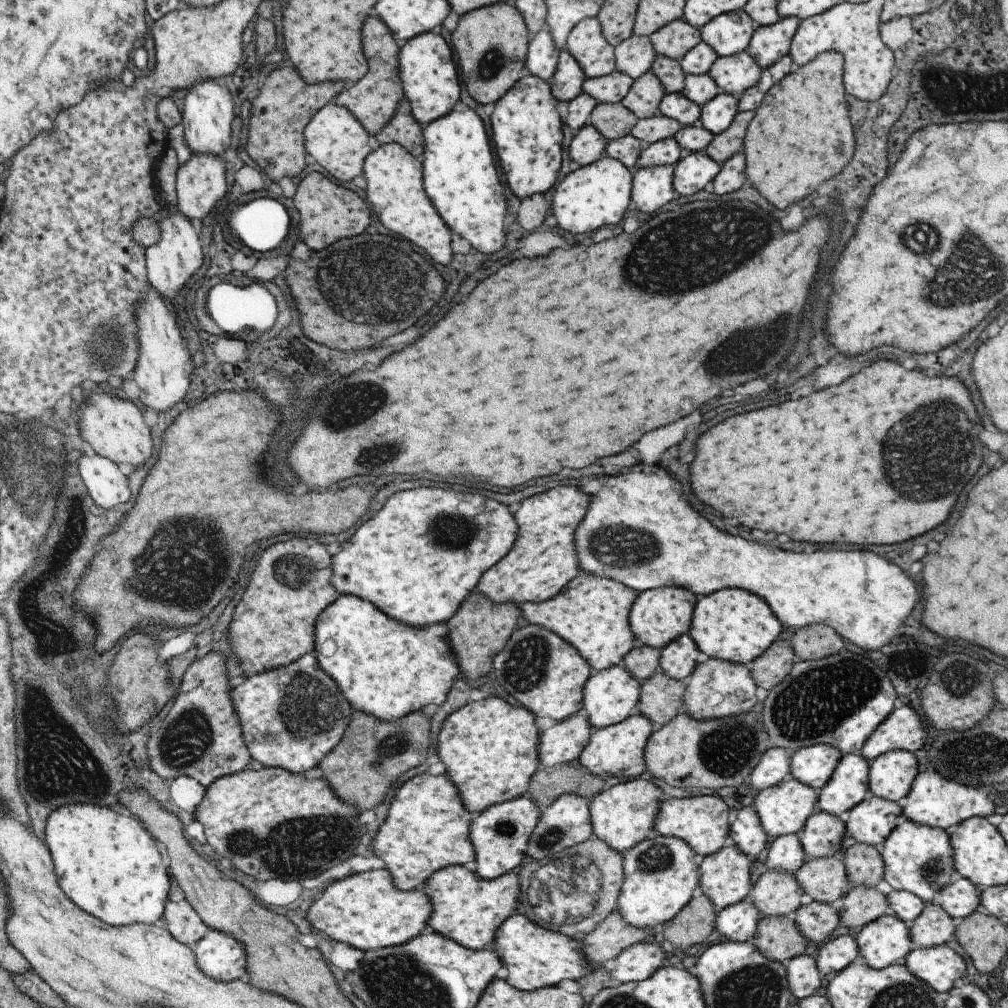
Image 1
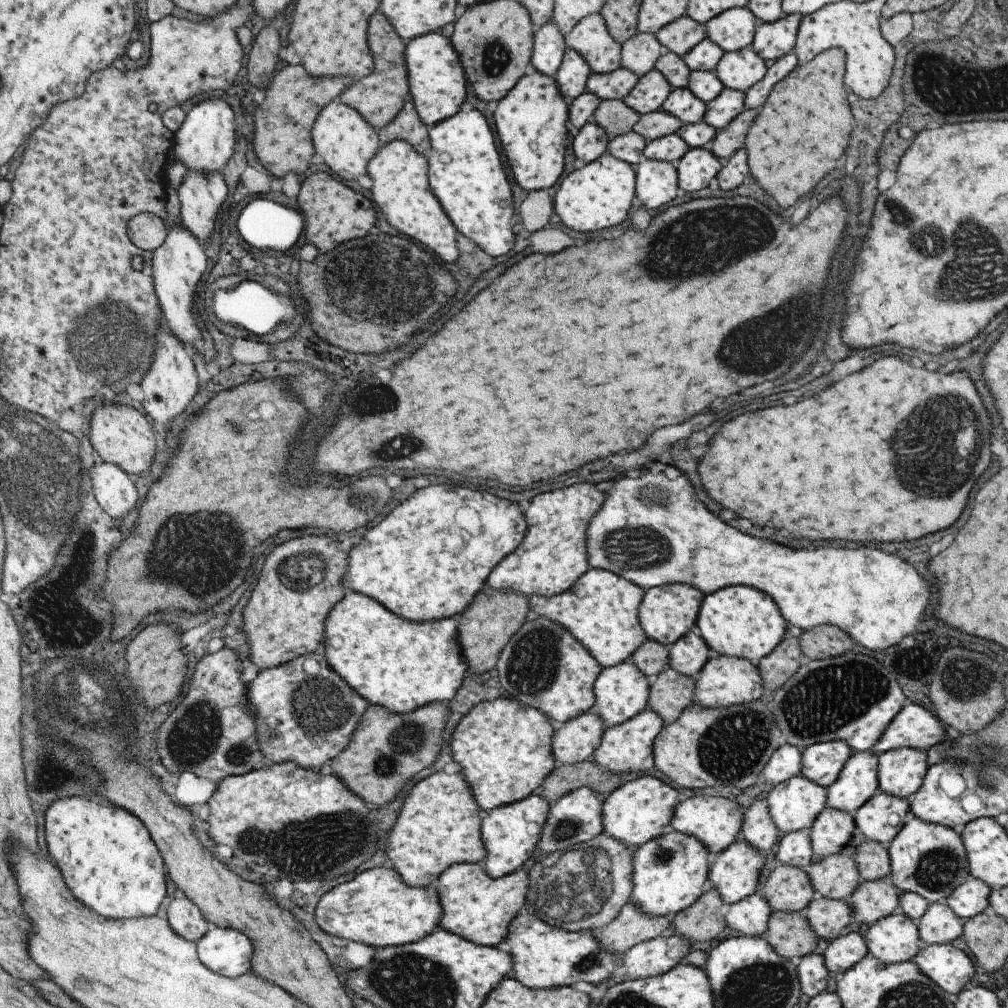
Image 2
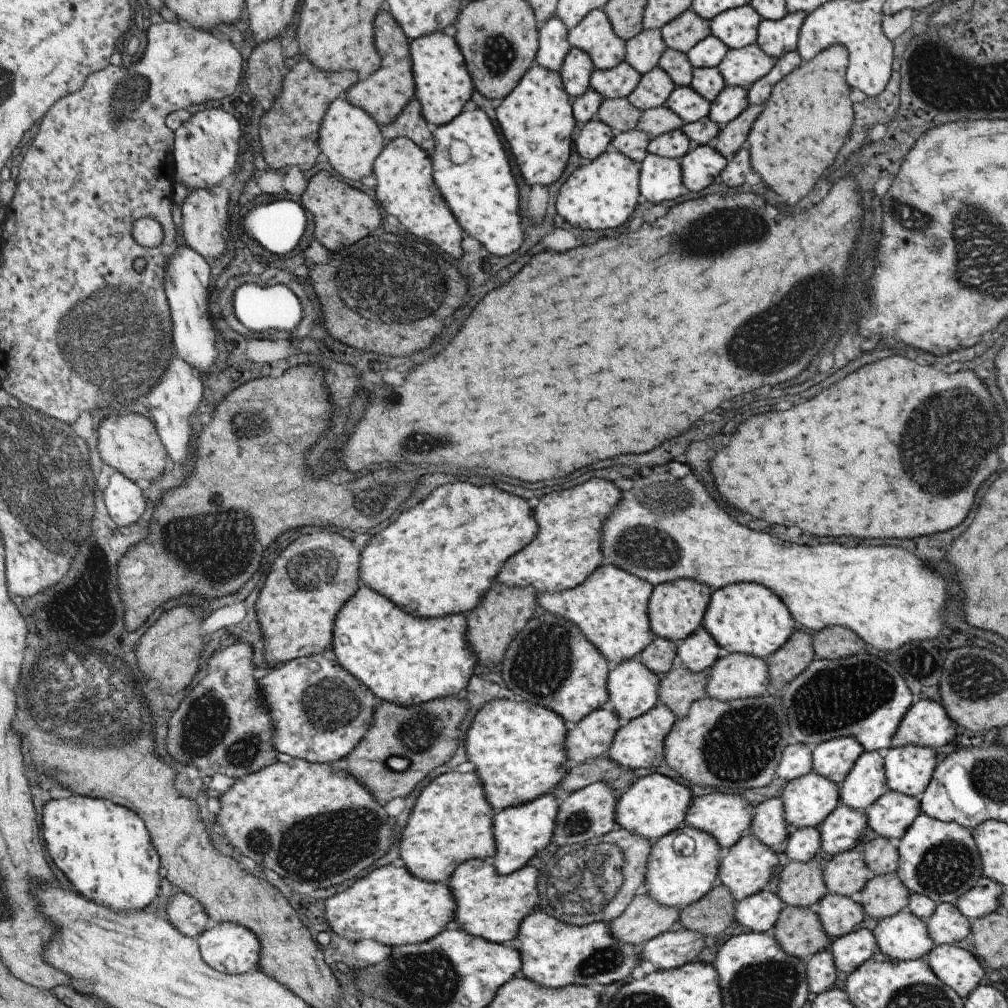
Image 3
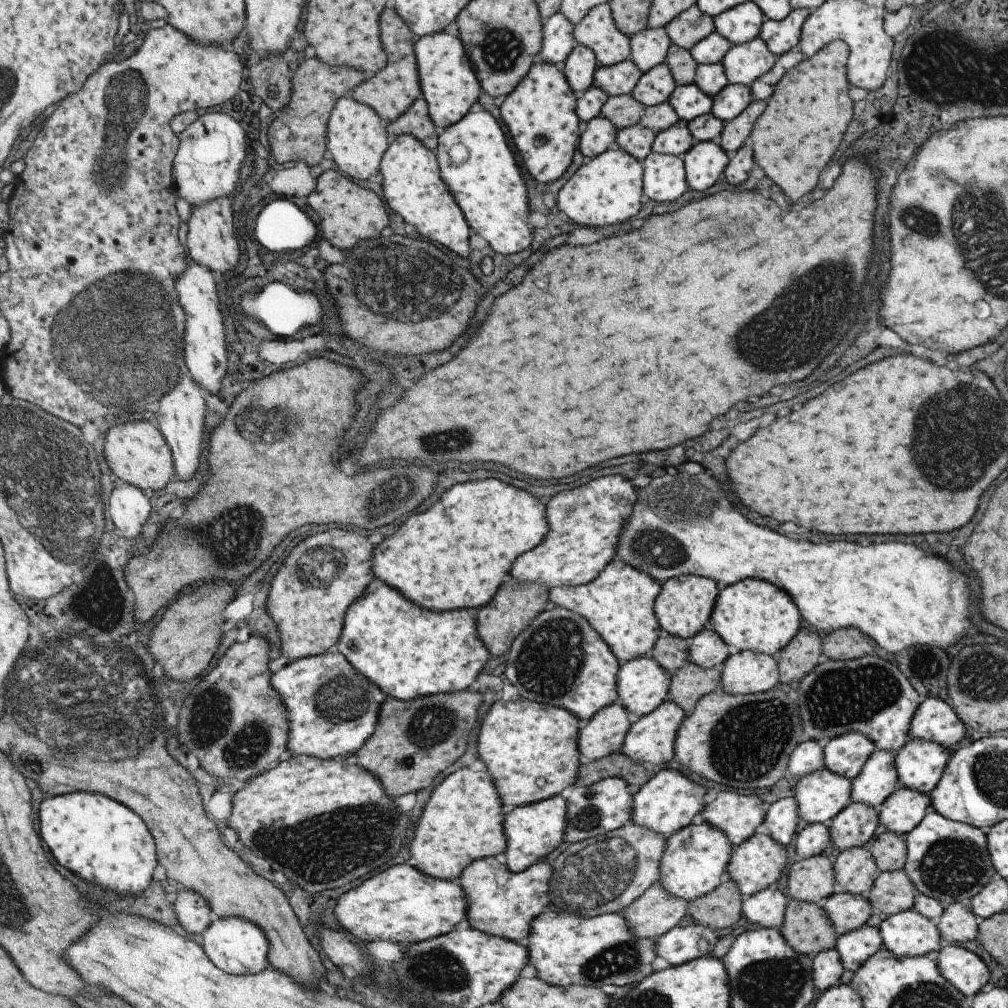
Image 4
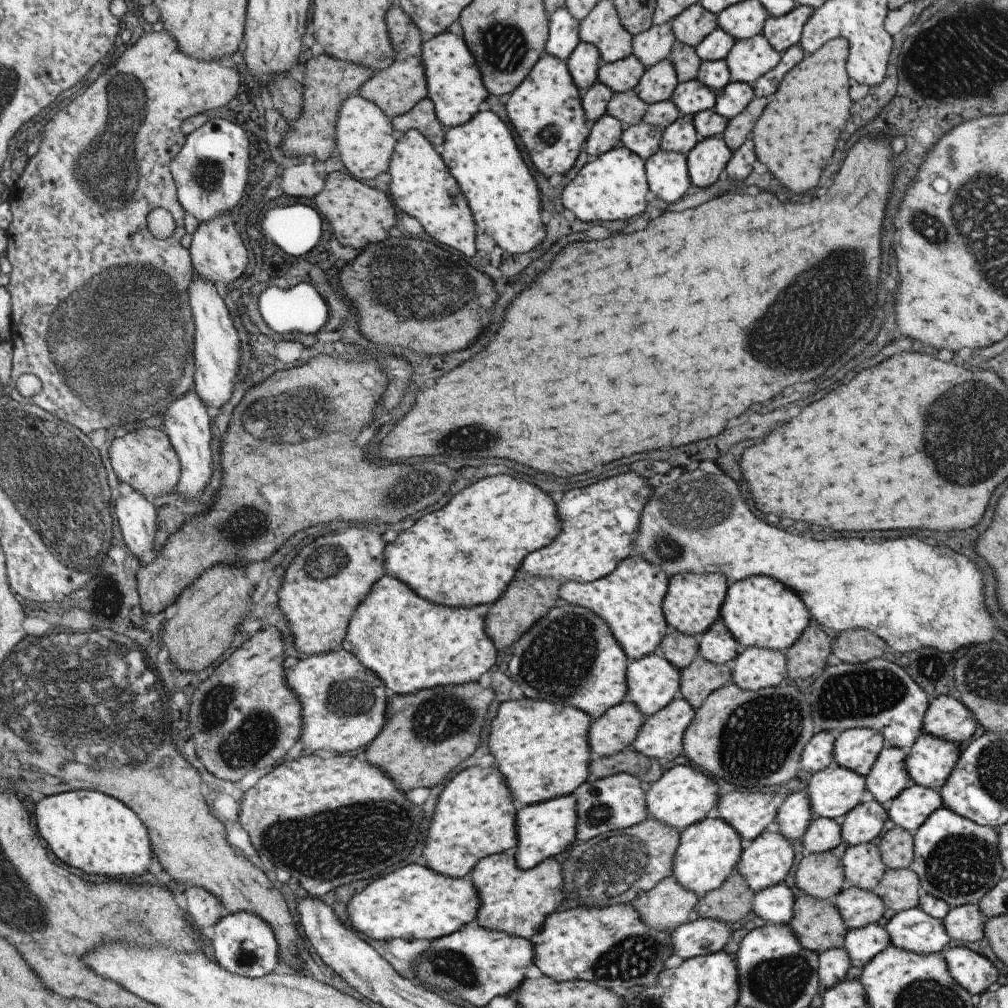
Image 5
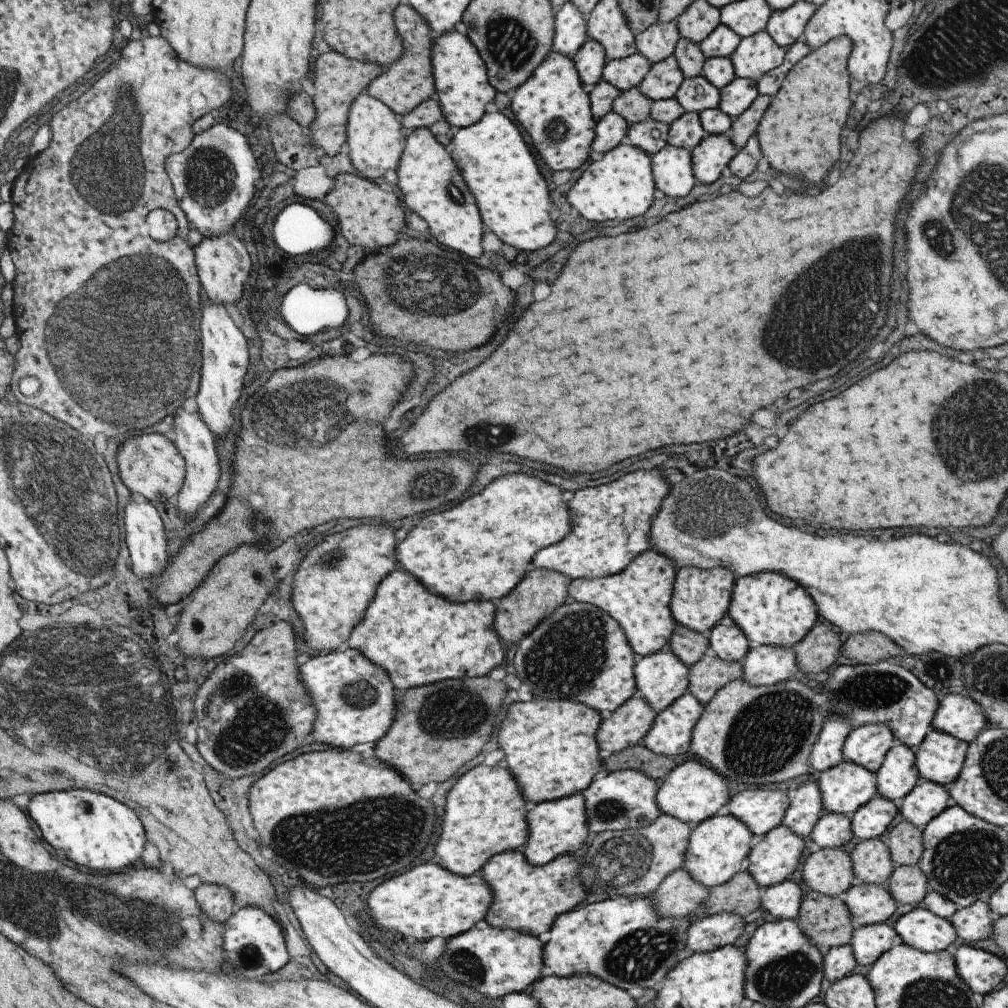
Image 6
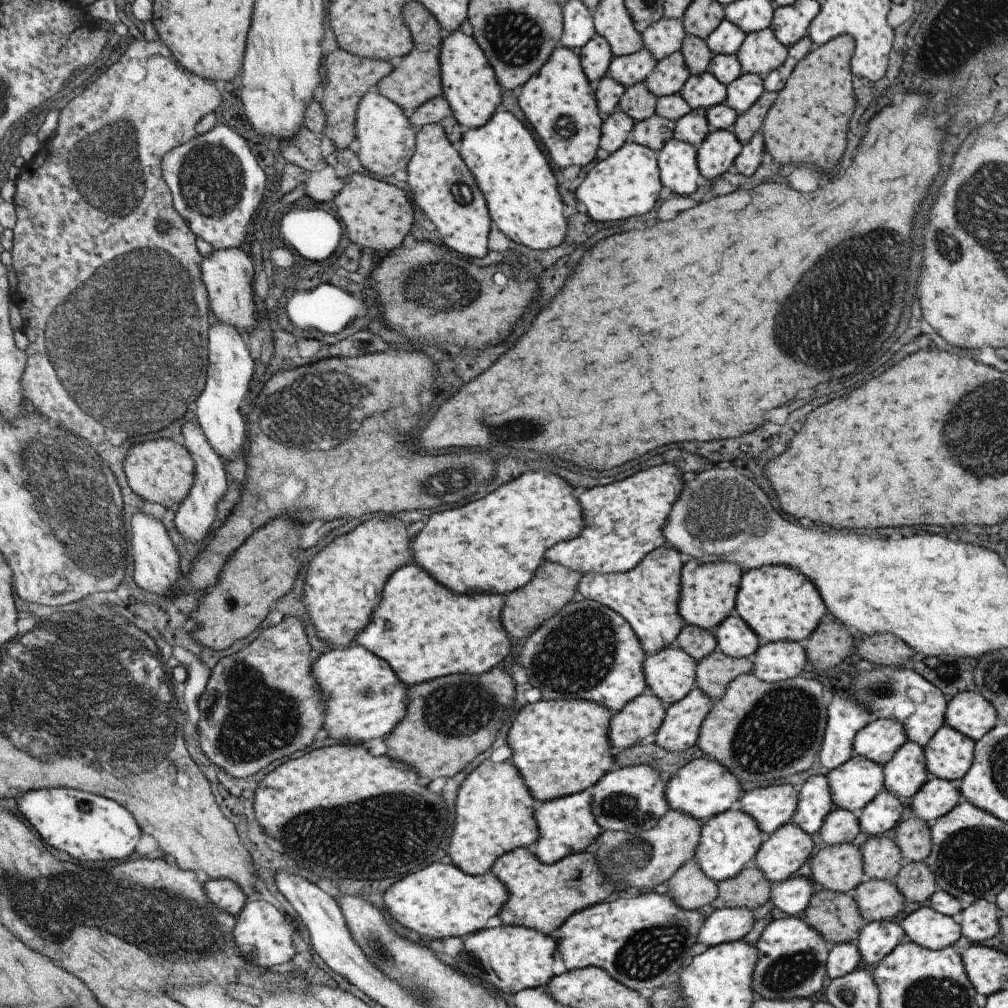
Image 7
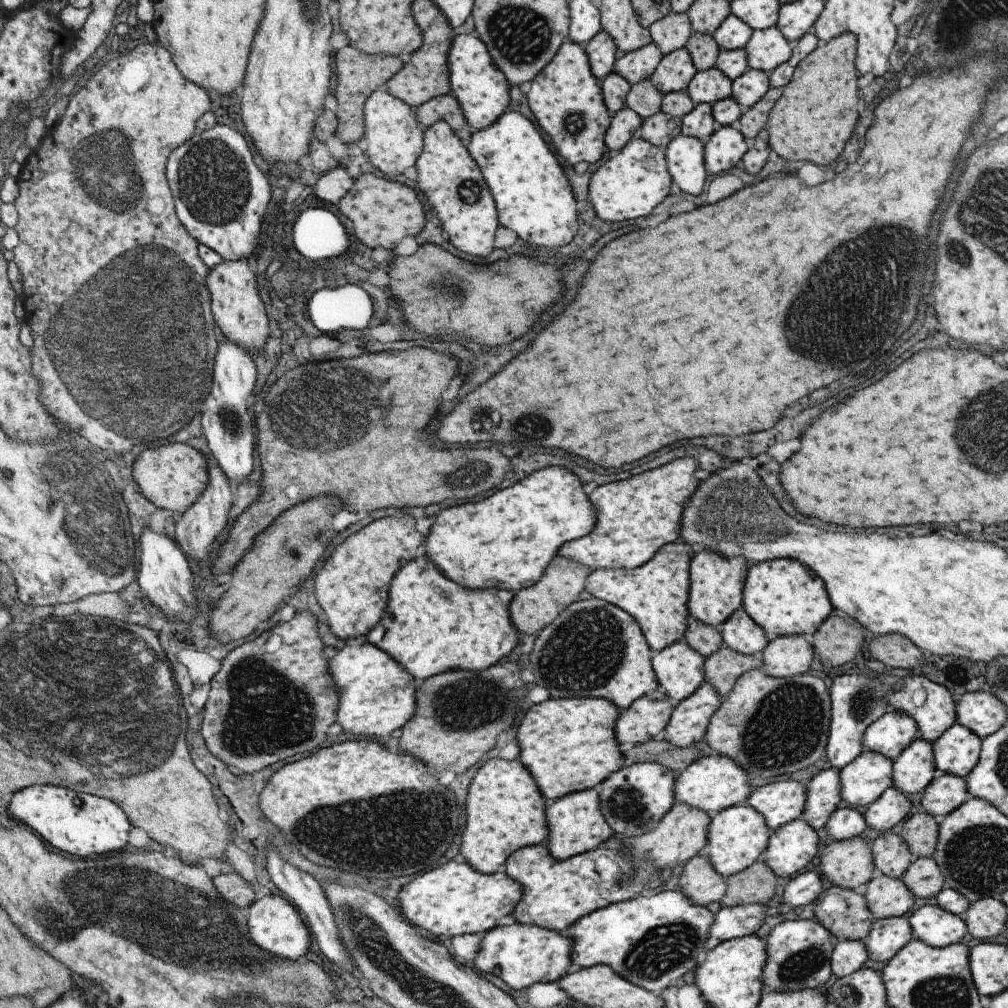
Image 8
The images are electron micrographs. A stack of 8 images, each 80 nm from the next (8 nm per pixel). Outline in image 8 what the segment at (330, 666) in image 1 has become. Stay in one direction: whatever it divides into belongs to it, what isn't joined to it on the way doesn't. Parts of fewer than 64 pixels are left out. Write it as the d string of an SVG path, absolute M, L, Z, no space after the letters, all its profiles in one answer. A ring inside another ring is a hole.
M417 554L391 579L386 609L363 640L386 652L417 683L445 671L482 671L505 658L520 642L520 634L508 615L512 598L503 604L503 596L511 594L507 590L495 592L495 588L461 588L445 580L425 560L425 554Z

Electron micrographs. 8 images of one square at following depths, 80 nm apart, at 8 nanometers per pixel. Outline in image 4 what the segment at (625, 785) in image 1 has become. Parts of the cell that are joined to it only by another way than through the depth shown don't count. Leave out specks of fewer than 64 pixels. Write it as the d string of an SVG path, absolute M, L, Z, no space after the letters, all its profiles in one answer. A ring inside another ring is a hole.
M663 769L653 776L641 788L634 792L632 800L632 820L639 826L658 832L664 837L671 836L680 828L687 826L695 814L700 814L706 804L703 801L705 788L685 777L680 771Z

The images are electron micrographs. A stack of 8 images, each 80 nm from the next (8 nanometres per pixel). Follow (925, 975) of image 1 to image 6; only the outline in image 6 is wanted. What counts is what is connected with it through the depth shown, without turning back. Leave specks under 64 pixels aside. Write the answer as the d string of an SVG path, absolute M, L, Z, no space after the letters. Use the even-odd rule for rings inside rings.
M959 946L955 950L955 972L969 986L972 993L989 994L1007 974L1004 962L971 946Z

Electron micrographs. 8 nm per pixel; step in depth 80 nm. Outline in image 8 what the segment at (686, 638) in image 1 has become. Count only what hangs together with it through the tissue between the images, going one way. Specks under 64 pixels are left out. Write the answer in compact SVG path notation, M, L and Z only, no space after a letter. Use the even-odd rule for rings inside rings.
M737 609L721 626L722 644L735 652L748 655L759 655L769 642L761 627Z

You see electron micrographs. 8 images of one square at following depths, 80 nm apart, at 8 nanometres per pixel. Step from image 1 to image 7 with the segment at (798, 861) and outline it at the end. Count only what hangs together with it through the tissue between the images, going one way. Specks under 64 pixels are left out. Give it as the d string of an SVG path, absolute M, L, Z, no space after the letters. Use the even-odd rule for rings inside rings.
M839 807L829 811L818 830L821 840L828 845L850 843L859 832L857 814Z

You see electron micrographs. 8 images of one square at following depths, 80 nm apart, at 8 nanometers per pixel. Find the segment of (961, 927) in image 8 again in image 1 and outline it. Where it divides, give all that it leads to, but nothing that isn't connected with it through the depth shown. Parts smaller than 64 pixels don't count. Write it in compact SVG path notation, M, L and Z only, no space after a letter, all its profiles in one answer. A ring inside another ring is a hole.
M893 914L881 915L867 923L857 934L858 954L873 968L903 962L913 949L909 924Z

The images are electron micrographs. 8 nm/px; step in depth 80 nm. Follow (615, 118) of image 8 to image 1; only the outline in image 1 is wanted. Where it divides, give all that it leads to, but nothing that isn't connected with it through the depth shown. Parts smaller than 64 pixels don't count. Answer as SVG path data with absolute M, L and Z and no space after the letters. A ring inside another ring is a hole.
M591 124L583 125L569 142L569 156L580 167L603 155L606 138Z

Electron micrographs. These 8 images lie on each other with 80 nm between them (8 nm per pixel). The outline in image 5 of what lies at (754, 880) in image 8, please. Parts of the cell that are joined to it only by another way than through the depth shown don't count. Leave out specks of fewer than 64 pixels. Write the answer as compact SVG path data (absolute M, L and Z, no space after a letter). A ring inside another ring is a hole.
M732 872L719 888L699 897L693 911L698 919L713 918L731 925L749 914L753 896L743 876Z

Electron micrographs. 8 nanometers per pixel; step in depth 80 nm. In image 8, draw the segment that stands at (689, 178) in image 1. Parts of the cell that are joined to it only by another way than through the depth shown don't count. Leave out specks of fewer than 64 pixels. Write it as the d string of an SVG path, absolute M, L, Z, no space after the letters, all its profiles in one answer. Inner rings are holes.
M736 125L717 126L704 144L705 170L709 175L729 172L730 168L741 160L749 144Z

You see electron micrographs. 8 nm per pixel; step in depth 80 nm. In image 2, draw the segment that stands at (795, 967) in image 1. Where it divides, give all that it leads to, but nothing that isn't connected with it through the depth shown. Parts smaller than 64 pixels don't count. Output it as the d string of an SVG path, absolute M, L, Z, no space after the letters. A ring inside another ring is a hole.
M821 949L809 953L797 960L796 973L800 984L800 991L805 996L815 996L826 990L829 971L824 963Z

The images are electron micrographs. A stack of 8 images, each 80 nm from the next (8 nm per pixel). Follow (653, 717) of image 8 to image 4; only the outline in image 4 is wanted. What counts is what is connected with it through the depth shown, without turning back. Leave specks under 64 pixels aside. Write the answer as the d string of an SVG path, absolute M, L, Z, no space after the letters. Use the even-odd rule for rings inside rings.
M615 702L581 723L576 740L579 764L590 763L619 751L631 722L625 707Z

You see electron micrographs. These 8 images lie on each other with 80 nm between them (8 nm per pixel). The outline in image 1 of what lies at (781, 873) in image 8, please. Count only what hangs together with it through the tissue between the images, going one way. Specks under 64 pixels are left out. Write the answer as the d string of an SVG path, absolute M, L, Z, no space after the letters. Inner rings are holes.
M725 844L713 854L701 858L698 868L698 887L700 891L714 904L717 910L724 909L729 905L747 898L752 885L749 881L749 868L751 860L742 853L735 845Z

